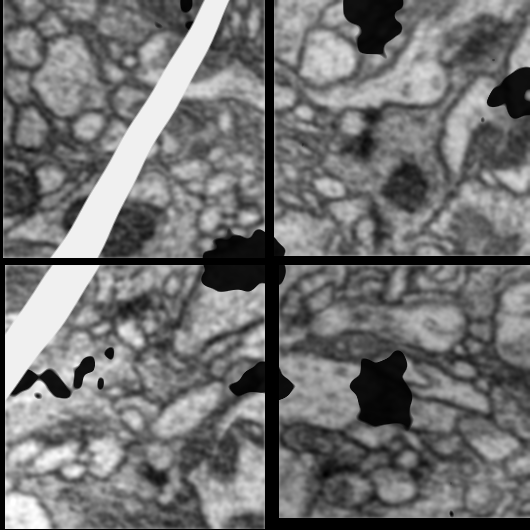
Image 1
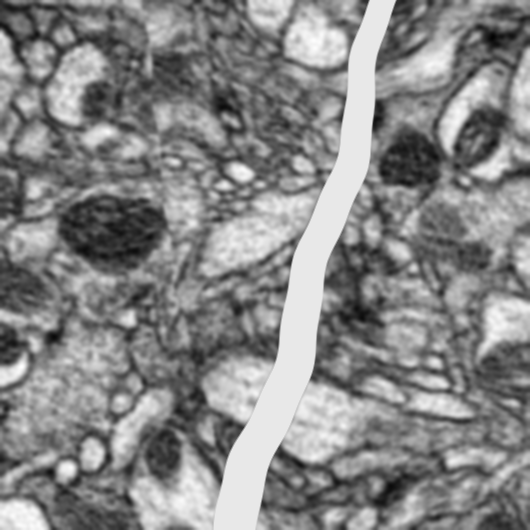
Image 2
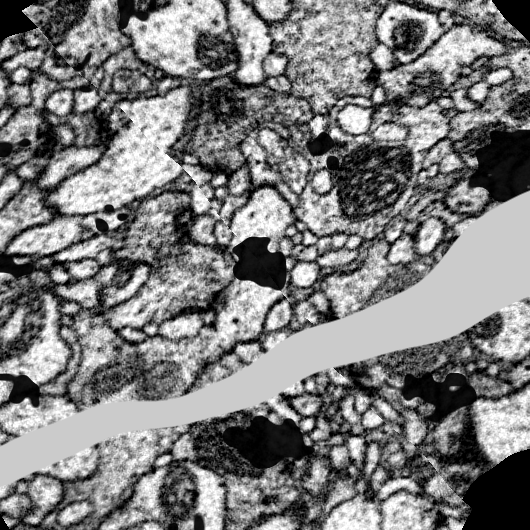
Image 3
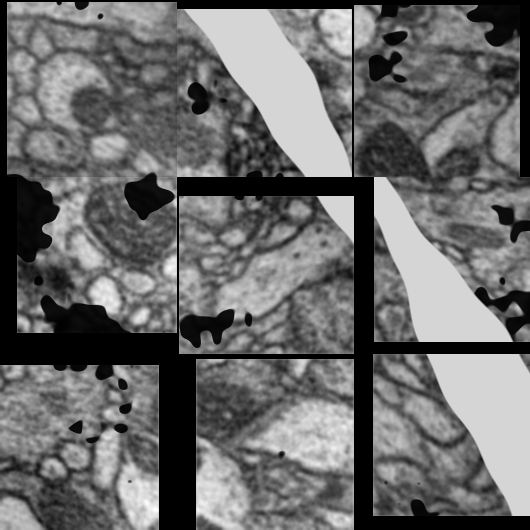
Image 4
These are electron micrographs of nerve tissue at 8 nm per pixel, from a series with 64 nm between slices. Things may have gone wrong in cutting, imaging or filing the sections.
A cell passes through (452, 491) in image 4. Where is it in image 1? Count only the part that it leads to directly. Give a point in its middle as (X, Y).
(492, 442)

